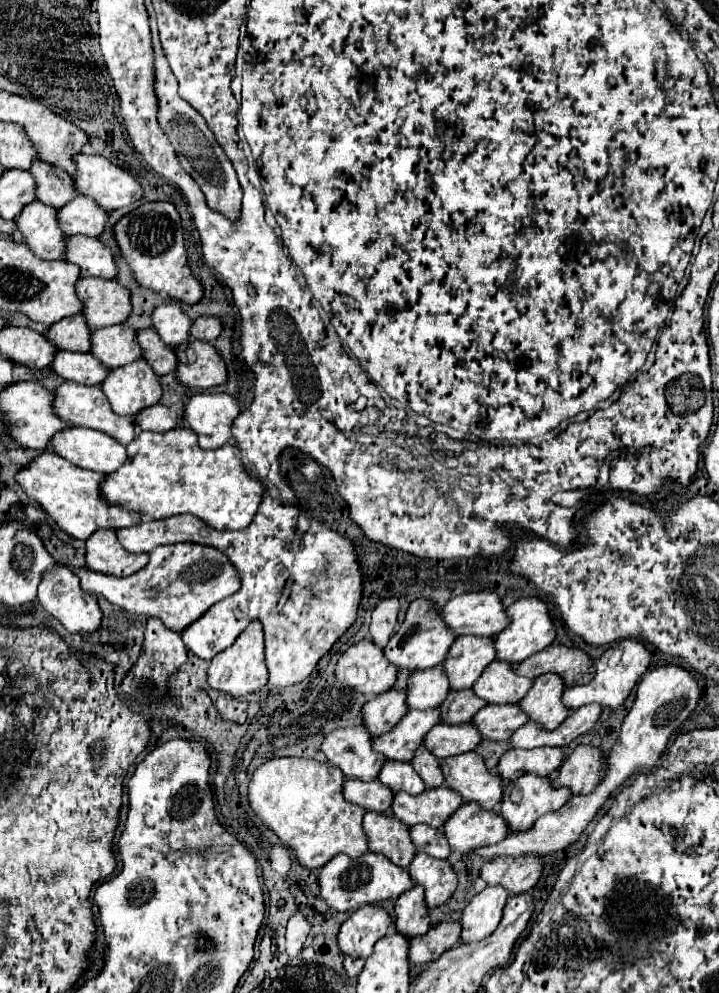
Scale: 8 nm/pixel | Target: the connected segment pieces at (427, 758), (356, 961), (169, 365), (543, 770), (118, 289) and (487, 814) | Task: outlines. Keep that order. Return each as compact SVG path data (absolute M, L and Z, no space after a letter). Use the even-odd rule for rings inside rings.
M420 746L416 750L412 766L422 776L422 780L426 782L426 788L438 788L438 786L442 786L444 776L440 774L440 760L432 752L424 750L424 746Z
M344 958L344 968L346 968L346 974L348 976L358 976L364 968L364 960L362 958Z
M146 328L138 332L138 342L144 352L144 360L154 368L158 376L170 374L176 370L176 354L174 348L162 342L162 338L156 334L154 328Z
M544 746L544 748L532 748L532 750L520 750L510 748L498 764L500 776L504 780L516 780L522 774L538 774L538 776L550 776L554 770L560 768L564 760L564 750L558 746Z
M82 278L76 282L76 292L84 304L82 314L92 330L126 322L132 312L130 290L118 280Z
M476 802L462 804L444 824L446 838L454 852L470 852L478 846L500 842L508 836L508 826L496 810L480 810Z

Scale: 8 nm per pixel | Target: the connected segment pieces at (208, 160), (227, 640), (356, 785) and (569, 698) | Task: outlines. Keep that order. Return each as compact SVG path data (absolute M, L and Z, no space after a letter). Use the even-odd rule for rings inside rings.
M150 10L150 26L152 26L152 42L154 42L154 58L156 58L156 96L158 96L158 104L160 104L160 116L158 116L160 126L168 134L170 142L174 144L182 168L202 188L208 206L234 222L240 218L240 206L242 206L242 188L238 184L236 172L234 172L230 160L226 158L226 154L222 152L222 148L218 146L214 134L206 126L204 118L188 102L184 102L178 96L178 82L176 82L176 78L168 66L168 60L164 56L164 50L160 46L156 20L154 20L152 10Z
M268 492L252 520L252 524L246 530L236 530L232 534L164 534L164 520L150 520L140 522L130 528L118 530L118 540L128 552L150 552L156 546L162 544L178 544L178 542L196 542L196 544L208 544L218 550L222 550L236 570L242 576L242 588L228 596L226 600L214 604L202 618L198 618L194 624L190 624L182 632L182 640L186 648L190 648L192 654L204 660L212 660L218 652L226 650L234 644L238 634L252 622L258 620L264 626L266 636L266 666L270 670L270 684L274 686L292 686L302 682L312 674L318 660L330 652L334 642L354 624L358 604L362 600L362 570L358 564L358 554L354 548L354 542L338 542L338 532L330 530L326 526L316 526L316 532L310 532L302 540L300 552L290 552L288 546L294 540L296 532L296 520L298 512L294 504L278 502Z
M350 778L344 784L344 798L352 804L364 806L366 810L384 812L390 808L394 792L388 786L384 786L380 780L360 782L358 778Z
M624 640L622 642L624 646L624 654L622 654L622 660L620 664L616 666L610 666L608 664L608 658L610 658L610 650L604 652L596 664L596 676L592 678L590 684L584 684L584 686L574 686L574 688L568 688L564 692L564 704L572 710L574 708L580 708L584 704L592 704L592 702L598 702L602 706L608 706L608 708L618 708L630 694L630 690L636 686L636 682L640 680L640 676L648 670L650 666L650 652L646 650L646 646L640 642L640 640Z

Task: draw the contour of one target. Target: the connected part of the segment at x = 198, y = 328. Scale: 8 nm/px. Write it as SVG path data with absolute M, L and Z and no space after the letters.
M200 316L194 320L192 324L192 334L190 340L204 340L204 342L212 342L220 336L222 332L222 320L220 318L212 318L212 316Z

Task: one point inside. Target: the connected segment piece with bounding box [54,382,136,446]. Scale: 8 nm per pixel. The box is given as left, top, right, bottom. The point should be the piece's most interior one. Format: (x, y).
(86, 406)

